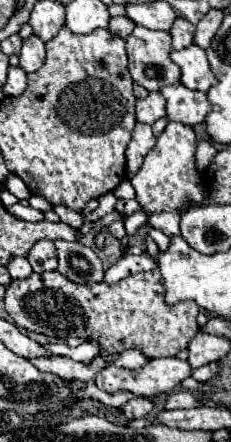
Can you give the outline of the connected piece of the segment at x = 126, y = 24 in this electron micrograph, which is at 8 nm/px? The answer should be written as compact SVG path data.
M115 16L109 22L109 30L121 38L127 38L135 28L135 22L131 22L127 16Z

